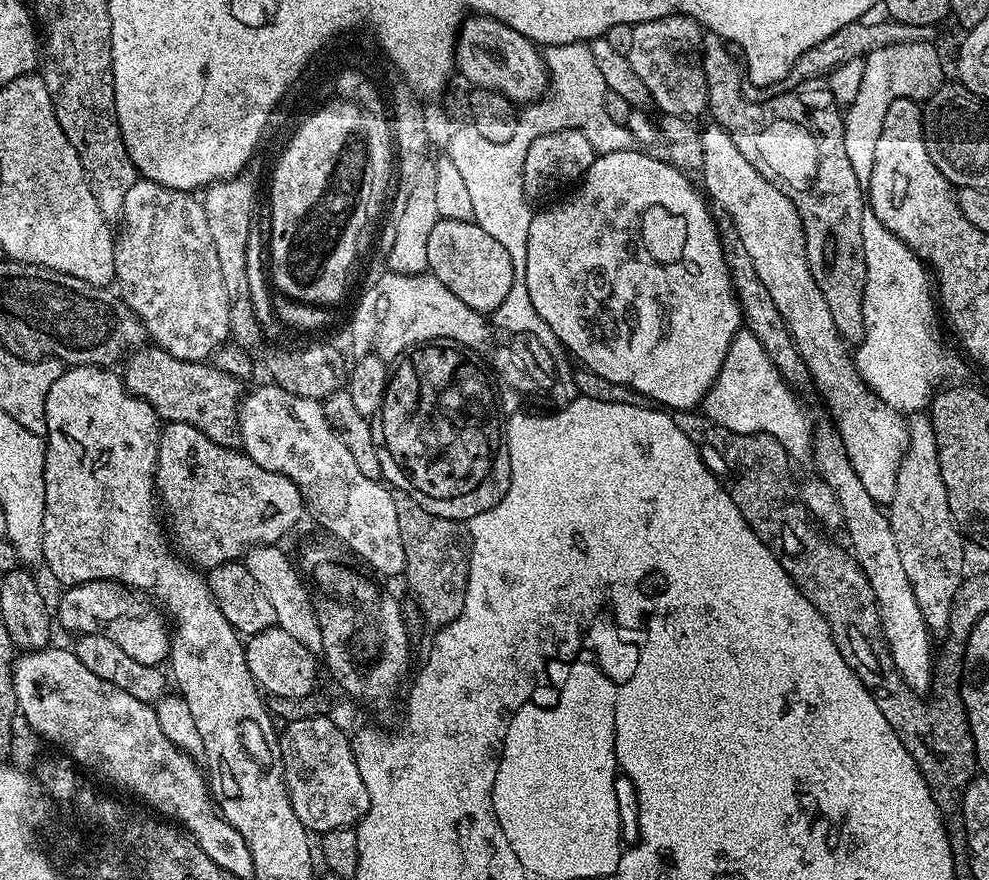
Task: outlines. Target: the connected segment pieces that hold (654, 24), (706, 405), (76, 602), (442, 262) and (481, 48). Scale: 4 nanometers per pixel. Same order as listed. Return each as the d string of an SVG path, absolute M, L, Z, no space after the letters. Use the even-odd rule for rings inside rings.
M667 16L633 27L634 39L626 53L634 74L642 78L651 103L657 104L665 116L700 118L708 106L704 57L702 55L702 29L691 16Z
M741 330L730 342L722 368L704 396L702 412L718 426L726 426L726 430L774 437L796 461L812 451L814 423L803 402L791 391L795 392L774 366L770 354L766 354L762 342L758 342L752 332Z
M91 580L65 587L63 591L60 605L54 608L59 627L61 624L66 631L75 634L110 638L114 646L126 650L126 654L130 654L130 658L139 664L160 666L168 660L170 628L165 613L151 599L113 580Z
M440 219L434 226L434 230L430 230L430 239L426 242L426 262L430 275L438 278L438 282L442 282L446 290L450 290L450 294L454 294L466 308L471 308L476 314L493 313L505 301L511 283L514 282L513 262L506 246L502 246L497 239L490 238L486 230L482 230L482 226L478 226L472 220Z
M472 14L461 23L454 64L469 80L469 85L500 92L517 106L535 104L548 90L548 69L544 67L544 57L537 45L492 16Z

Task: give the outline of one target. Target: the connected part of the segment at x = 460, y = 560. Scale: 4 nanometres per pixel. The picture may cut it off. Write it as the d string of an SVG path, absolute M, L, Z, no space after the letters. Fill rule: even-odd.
M392 488L391 494L394 514L398 514L402 550L406 552L403 579L408 579L408 588L420 603L419 615L427 619L430 628L444 628L458 618L466 602L470 541L465 525L459 520L438 518L438 514L422 510L422 506L402 490Z

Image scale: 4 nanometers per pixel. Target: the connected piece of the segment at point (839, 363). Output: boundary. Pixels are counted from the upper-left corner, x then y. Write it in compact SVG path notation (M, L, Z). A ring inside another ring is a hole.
M709 126L700 136L700 172L704 175L703 191L710 198L712 195L713 200L732 219L729 220L731 227L736 229L742 246L746 246L750 262L754 262L754 274L758 274L758 282L762 282L762 286L766 286L766 294L774 298L774 306L778 306L778 314L782 314L792 341L804 359L804 365L808 367L810 380L816 383L816 388L824 395L825 402L836 411L834 426L842 438L842 446L846 446L846 458L850 458L854 474L858 474L866 494L870 494L876 504L891 505L894 486L898 486L898 466L908 448L908 424L905 417L900 417L896 412L916 414L927 409L934 389L941 383L939 380L952 372L952 364L944 353L940 324L936 321L938 300L934 295L929 269L924 261L910 250L910 246L902 242L902 238L890 234L890 230L886 230L886 226L871 210L865 210L862 214L862 250L866 253L866 330L863 340L855 349L855 364L848 357L849 345L838 334L834 318L830 318L830 306L826 306L826 298L822 298L822 290L818 290L818 282L814 282L814 274L810 274L808 255L804 249L804 227L798 218L798 210L794 210L794 202L786 198L786 194L782 194L778 186L766 182L766 178L762 178L762 174L758 174L758 170L754 170L754 166L746 162L745 156L738 151L738 146L734 146L730 134L715 126ZM863 379L876 391L877 397L864 385Z

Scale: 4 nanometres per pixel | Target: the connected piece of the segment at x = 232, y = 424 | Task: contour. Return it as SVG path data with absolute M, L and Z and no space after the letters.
M155 346L136 349L123 368L122 379L129 392L145 400L161 421L194 426L223 448L235 449L240 444L242 384L236 377L208 362L179 360Z

